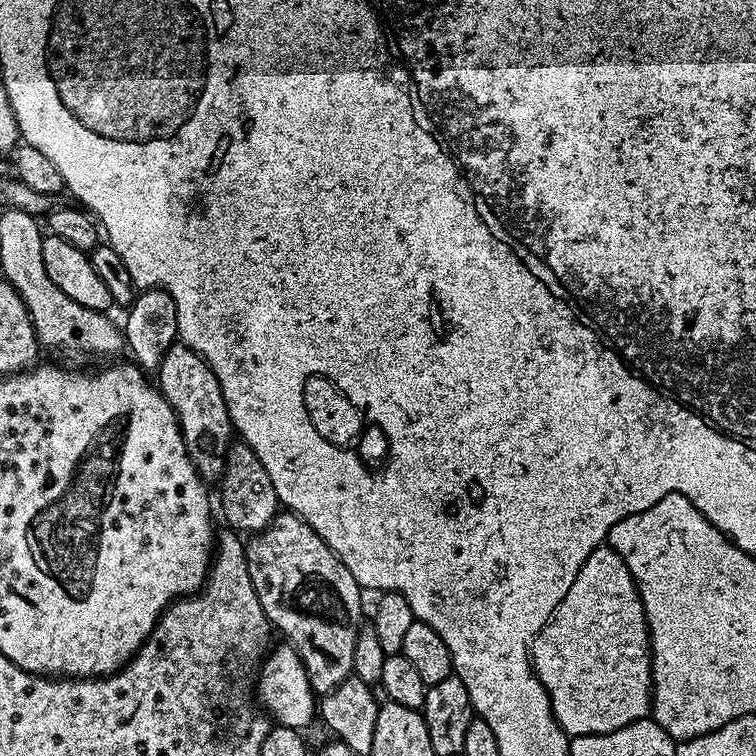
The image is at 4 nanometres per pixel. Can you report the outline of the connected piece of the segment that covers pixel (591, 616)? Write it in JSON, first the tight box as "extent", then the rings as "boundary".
{"extent":[530,546,652,738],"boundary":[[[607,546],[595,548],[590,554],[590,558],[586,558],[582,570],[578,570],[578,578],[574,578],[574,586],[570,586],[570,590],[566,590],[566,598],[562,598],[562,602],[558,602],[554,614],[546,622],[546,626],[542,626],[542,630],[534,638],[530,655],[532,658],[532,670],[542,682],[542,686],[550,698],[554,718],[560,723],[560,729],[563,730],[565,736],[569,738],[589,736],[590,734],[610,734],[614,730],[622,730],[622,726],[630,726],[634,722],[645,719],[651,713],[652,639],[648,633],[648,623],[646,622],[646,614],[642,606],[640,592],[636,588],[636,583],[626,566],[626,562],[613,548]]]}

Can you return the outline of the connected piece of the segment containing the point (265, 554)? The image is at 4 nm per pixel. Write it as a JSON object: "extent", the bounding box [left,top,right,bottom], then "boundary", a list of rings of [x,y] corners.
{"extent":[244,514,360,694],"boundary":[[[278,514],[262,532],[257,532],[247,541],[244,549],[250,570],[250,582],[269,625],[281,632],[283,639],[300,655],[306,674],[317,694],[332,692],[348,676],[353,675],[354,644],[358,639],[360,619],[360,584],[346,570],[346,566],[330,550],[330,546],[307,524],[301,516]]]}

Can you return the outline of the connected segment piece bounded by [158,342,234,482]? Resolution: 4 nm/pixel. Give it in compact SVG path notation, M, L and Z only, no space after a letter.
M175 342L162 358L158 377L160 393L176 415L182 442L194 470L205 482L219 481L224 474L226 454L234 440L234 429L214 370L210 370L208 363L197 352L190 350L190 346Z

